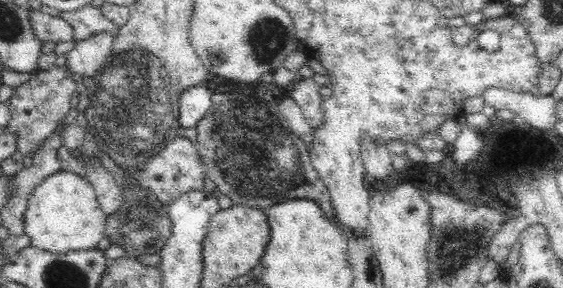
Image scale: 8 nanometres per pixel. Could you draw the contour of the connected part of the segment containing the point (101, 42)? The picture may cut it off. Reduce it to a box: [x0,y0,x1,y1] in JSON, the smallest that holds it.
[66,32,114,78]

